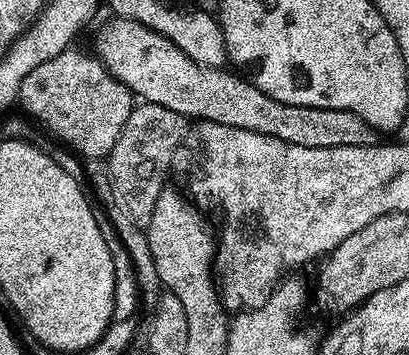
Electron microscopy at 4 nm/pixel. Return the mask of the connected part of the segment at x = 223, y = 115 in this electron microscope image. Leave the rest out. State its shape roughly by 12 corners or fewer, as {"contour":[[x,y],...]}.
{"contour":[[112,18],[92,47],[146,104],[295,146],[367,146],[351,110],[284,104]]}

